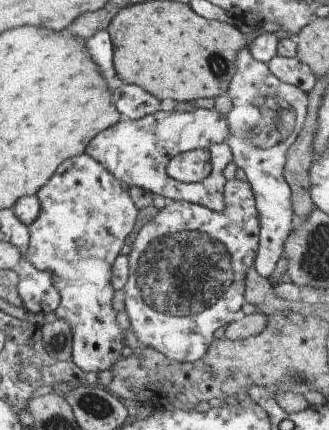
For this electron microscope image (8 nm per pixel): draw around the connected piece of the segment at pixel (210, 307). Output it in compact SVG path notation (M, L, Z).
M228 180L224 195L226 207L222 212L175 200L144 224L128 254L130 273L124 290L130 328L136 334L139 345L157 349L177 362L202 359L214 340L214 331L232 323L234 315L245 304L245 277L259 248L259 211L248 180Z

